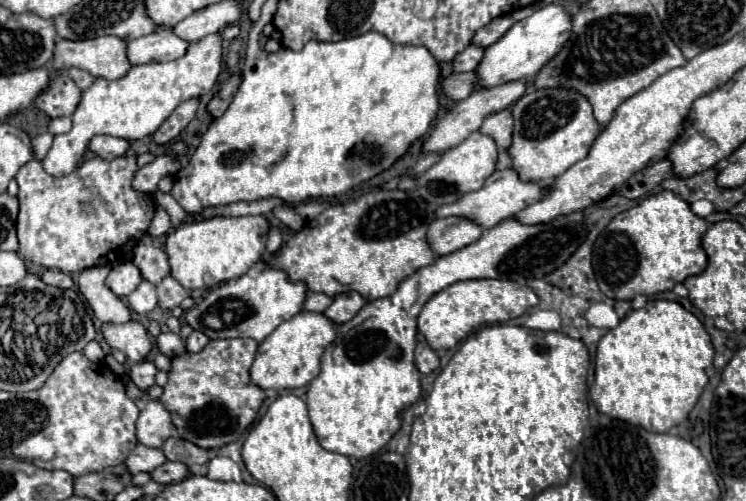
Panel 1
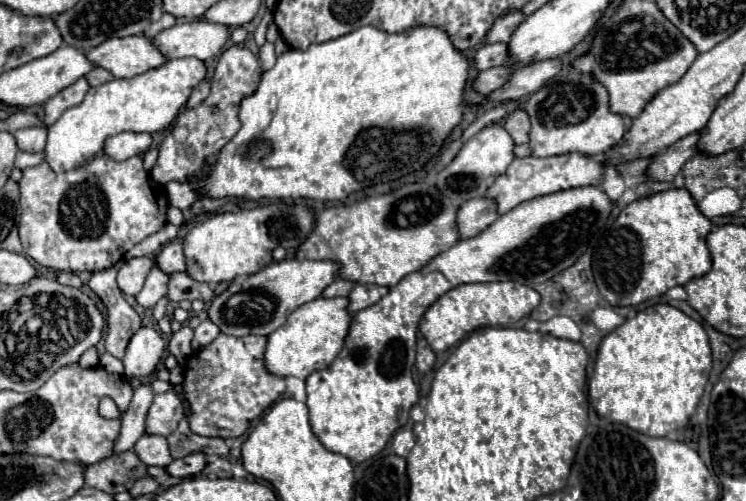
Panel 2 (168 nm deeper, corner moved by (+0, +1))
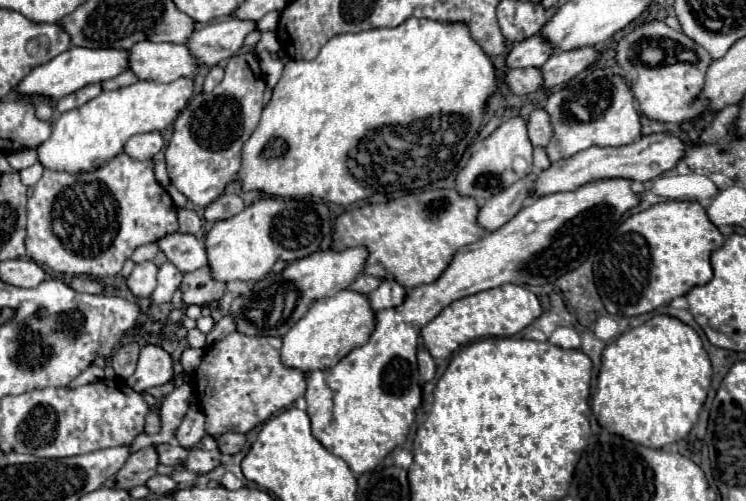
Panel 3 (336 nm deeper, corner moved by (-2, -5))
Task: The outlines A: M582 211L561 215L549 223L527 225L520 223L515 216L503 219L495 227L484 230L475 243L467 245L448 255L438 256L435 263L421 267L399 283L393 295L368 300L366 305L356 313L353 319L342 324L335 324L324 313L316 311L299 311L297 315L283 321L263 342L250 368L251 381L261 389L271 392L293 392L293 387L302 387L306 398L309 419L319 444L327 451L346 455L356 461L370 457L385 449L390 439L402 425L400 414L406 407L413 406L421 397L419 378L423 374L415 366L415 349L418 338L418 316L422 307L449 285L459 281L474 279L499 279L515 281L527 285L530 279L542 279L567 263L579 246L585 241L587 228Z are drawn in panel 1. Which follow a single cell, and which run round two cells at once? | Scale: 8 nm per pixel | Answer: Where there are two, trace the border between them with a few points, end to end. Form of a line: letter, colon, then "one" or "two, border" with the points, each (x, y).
A: two, border (337, 325), (335, 327), (335, 337), (324, 349), (320, 357), (319, 372), (304, 389)

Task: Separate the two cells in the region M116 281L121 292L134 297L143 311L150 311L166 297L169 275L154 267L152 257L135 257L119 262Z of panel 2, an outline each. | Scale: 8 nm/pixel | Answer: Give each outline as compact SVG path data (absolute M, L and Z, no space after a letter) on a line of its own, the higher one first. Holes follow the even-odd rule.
M135 257L119 262L116 281L121 292L135 297L143 289L145 279L153 267L152 257Z
M153 267L145 279L143 289L134 297L134 301L143 311L150 311L155 304L166 297L168 292L169 275L164 274L158 267Z

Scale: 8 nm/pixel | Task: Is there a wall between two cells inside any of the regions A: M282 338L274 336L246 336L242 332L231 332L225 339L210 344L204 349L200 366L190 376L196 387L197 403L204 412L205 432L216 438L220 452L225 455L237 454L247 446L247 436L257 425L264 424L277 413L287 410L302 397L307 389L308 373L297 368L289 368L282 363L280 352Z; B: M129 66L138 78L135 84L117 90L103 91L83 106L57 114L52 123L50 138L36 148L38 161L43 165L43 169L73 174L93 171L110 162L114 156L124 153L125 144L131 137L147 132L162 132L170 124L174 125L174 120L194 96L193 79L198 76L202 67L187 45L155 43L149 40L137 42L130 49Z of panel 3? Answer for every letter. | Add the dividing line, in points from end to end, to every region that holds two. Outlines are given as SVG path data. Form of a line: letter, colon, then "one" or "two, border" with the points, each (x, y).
A: two, border (245, 434), (239, 431), (227, 431), (216, 439)
B: two, border (192, 79), (183, 76), (167, 83), (150, 79), (138, 80)

